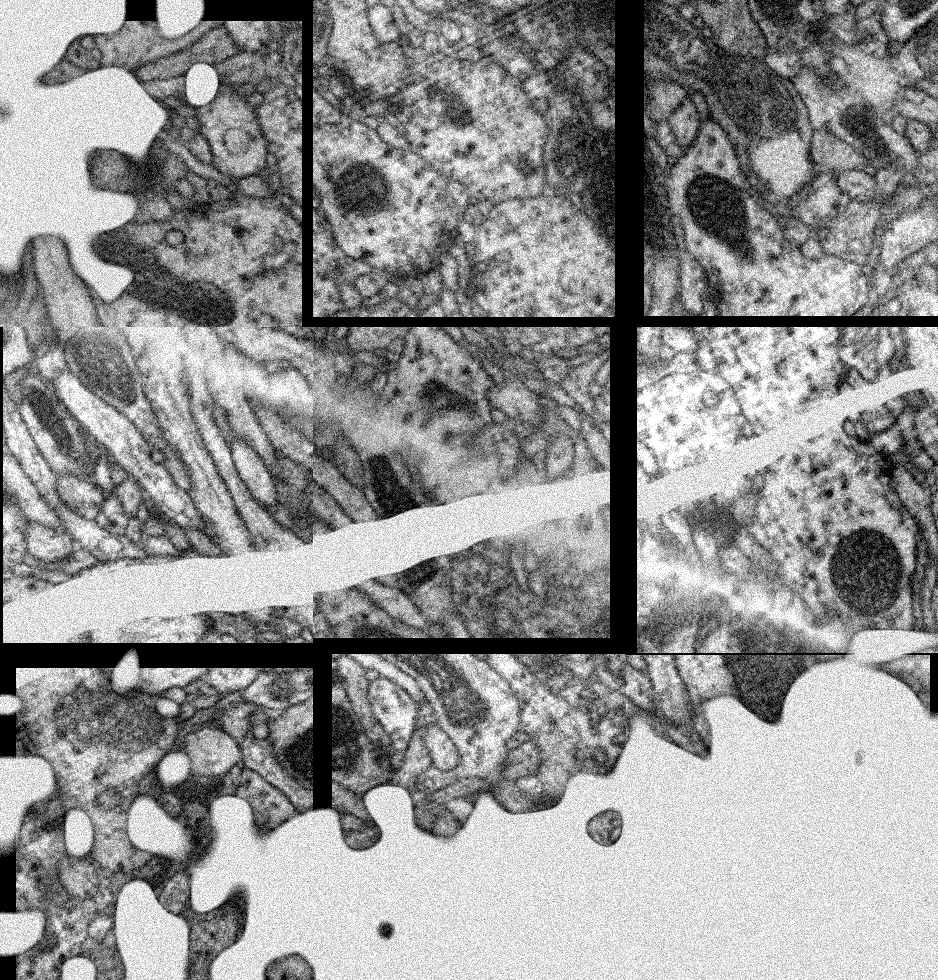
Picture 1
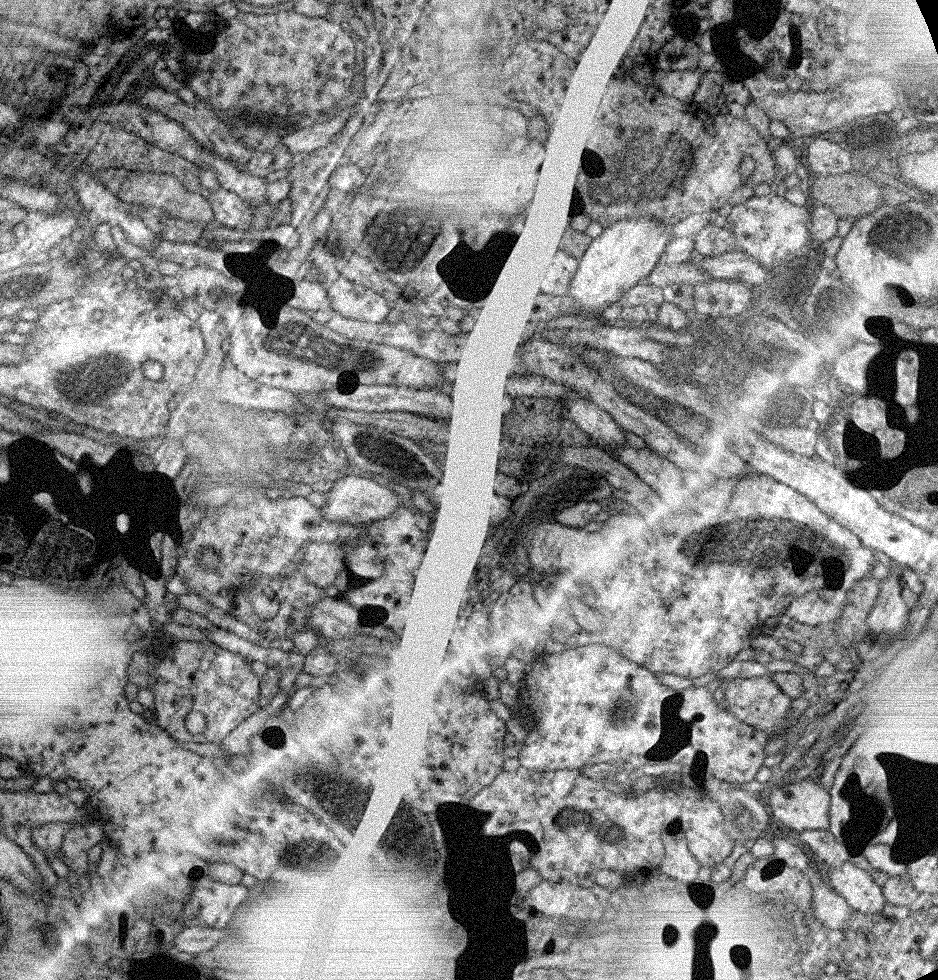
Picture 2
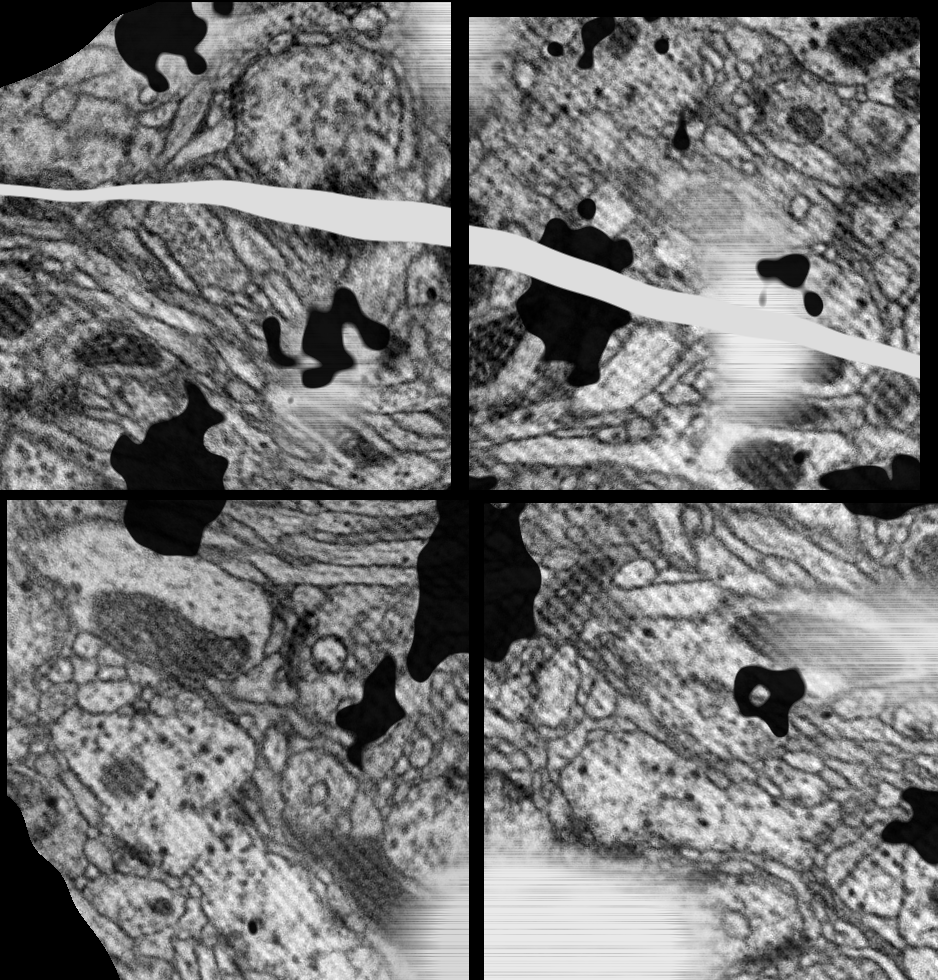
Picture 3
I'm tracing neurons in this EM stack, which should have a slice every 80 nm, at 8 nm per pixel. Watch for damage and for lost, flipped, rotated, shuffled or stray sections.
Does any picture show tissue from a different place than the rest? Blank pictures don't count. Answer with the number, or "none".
none

